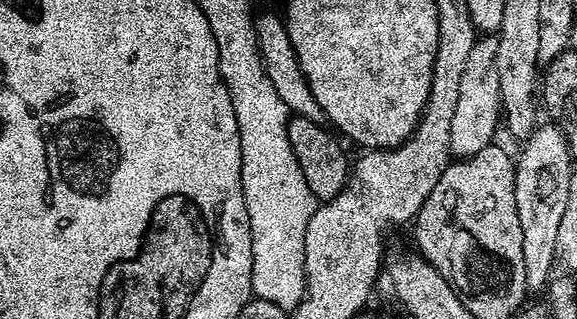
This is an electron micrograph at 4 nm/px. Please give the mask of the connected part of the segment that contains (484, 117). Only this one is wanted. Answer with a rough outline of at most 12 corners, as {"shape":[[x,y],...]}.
{"shape":[[475,38],[452,116],[451,152],[495,142],[503,114],[497,38]]}

